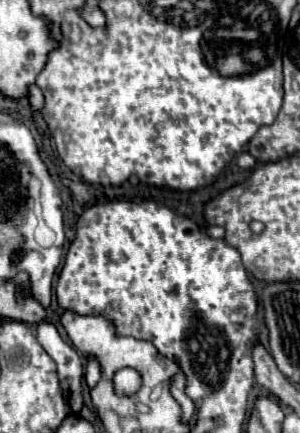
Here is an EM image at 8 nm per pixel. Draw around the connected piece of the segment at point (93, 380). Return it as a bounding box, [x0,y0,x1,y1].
[85,356,101,388]

